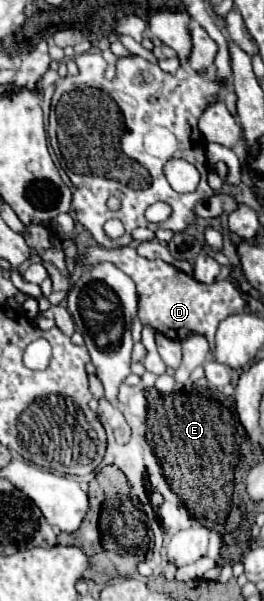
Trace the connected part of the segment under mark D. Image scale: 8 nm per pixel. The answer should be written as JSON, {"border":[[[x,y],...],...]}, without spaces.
{"border":[[[132,245],[118,247],[118,249],[90,247],[84,255],[84,261],[86,265],[94,265],[100,261],[114,263],[118,269],[130,275],[136,285],[136,291],[140,295],[138,315],[142,323],[150,323],[156,331],[178,341],[182,341],[190,333],[202,333],[208,339],[210,353],[213,352],[215,346],[214,336],[220,321],[244,311],[244,299],[234,281],[226,279],[226,281],[206,285],[161,259],[142,259]]]}

